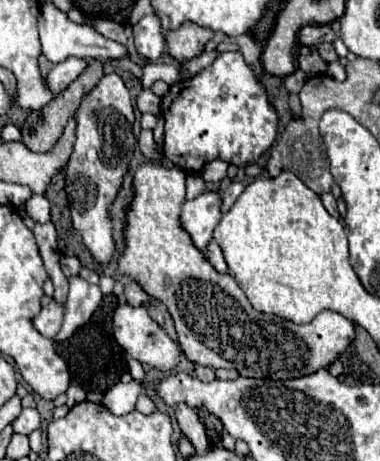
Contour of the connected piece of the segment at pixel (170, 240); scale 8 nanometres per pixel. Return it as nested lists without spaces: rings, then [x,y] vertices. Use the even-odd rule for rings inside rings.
[[[162,154],[158,162],[144,162],[138,166],[132,188],[134,198],[126,208],[126,228],[124,228],[124,242],[126,248],[116,260],[118,274],[132,278],[142,286],[142,290],[160,300],[168,312],[172,314],[178,342],[186,354],[186,358],[194,364],[210,366],[210,368],[234,368],[242,376],[248,378],[272,378],[272,380],[286,380],[298,378],[316,372],[318,368],[330,366],[340,352],[344,352],[350,342],[354,340],[354,324],[338,312],[324,310],[320,312],[310,324],[284,324],[278,316],[268,316],[256,312],[248,302],[246,294],[240,290],[236,280],[230,274],[218,274],[208,258],[194,248],[190,236],[180,226],[180,208],[184,204],[184,184],[186,174],[182,170],[166,168],[162,164]]]

